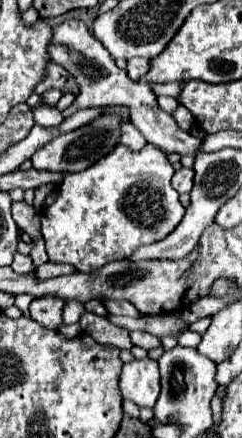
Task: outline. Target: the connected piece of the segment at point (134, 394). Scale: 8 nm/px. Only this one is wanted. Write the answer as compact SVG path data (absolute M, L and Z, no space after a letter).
M133 359L123 365L119 381L123 399L137 403L139 407L153 407L159 397L159 365L155 359Z

